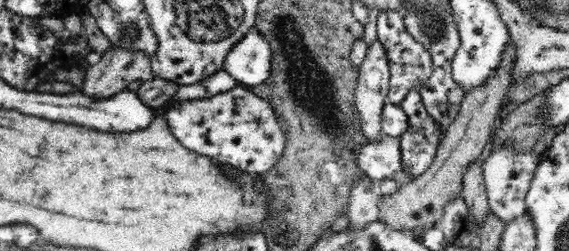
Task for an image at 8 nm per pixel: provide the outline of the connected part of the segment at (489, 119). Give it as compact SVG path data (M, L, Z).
M510 39L508 47L500 57L500 65L492 77L484 81L482 87L465 92L458 115L441 139L436 158L430 168L414 181L406 183L392 196L382 196L378 202L378 221L384 223L393 231L412 235L415 231L426 231L440 223L444 215L444 206L454 197L461 194L464 183L464 172L482 154L484 145L493 135L501 115L504 113L502 99L508 93L511 85L511 69L515 60L515 45Z

